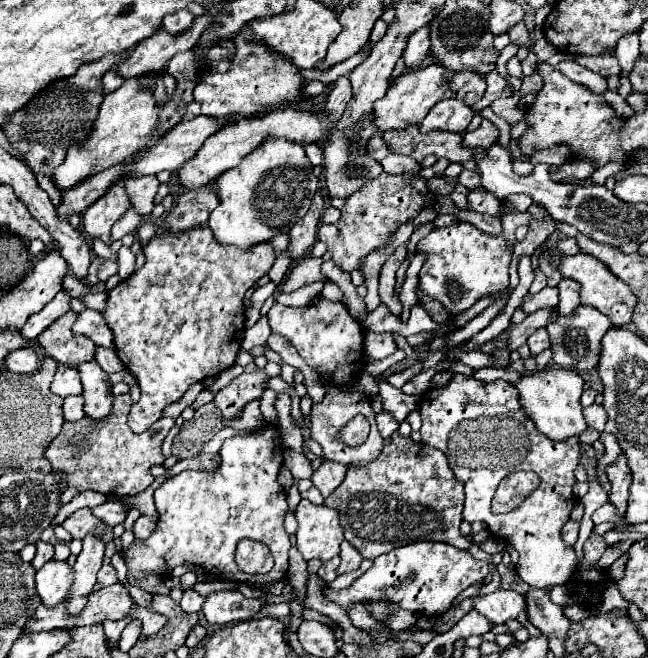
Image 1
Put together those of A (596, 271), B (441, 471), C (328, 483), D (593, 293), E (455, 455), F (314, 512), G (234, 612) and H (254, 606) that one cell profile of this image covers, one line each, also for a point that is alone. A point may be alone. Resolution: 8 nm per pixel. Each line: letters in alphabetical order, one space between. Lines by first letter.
A D
B
C
E
F
G H

